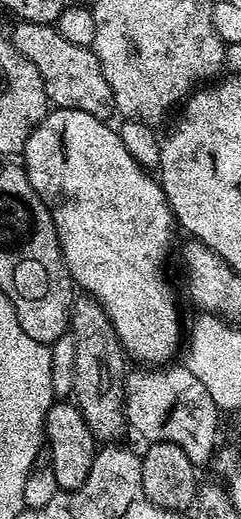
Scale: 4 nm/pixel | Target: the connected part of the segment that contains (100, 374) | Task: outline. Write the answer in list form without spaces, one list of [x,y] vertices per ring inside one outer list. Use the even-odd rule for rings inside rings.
[[[80,294],[72,302],[69,334],[73,337],[73,345],[77,345],[77,361],[73,365],[73,402],[81,409],[96,440],[118,440],[115,438],[129,423],[125,414],[125,352],[105,309],[92,295]]]

